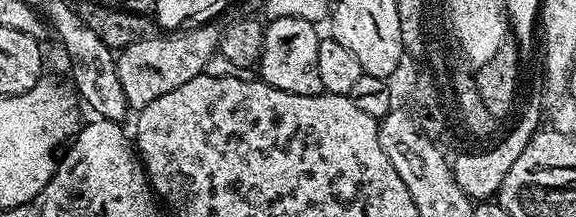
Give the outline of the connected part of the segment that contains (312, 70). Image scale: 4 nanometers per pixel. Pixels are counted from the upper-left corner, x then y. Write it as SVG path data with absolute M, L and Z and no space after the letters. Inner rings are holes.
M275 18L265 26L263 36L263 52L259 63L260 81L268 86L279 88L283 92L291 92L299 96L315 96L323 91L323 79L319 76L319 44L322 35L317 34L318 27L302 18Z

